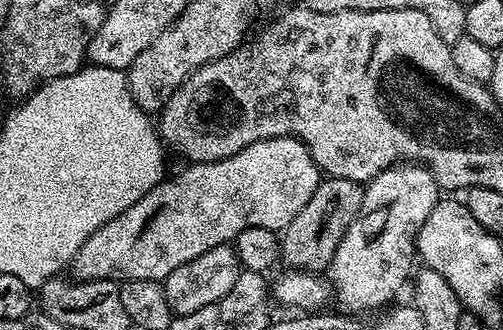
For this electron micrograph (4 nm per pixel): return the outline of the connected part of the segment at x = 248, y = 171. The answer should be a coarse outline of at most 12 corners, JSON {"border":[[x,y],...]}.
{"border":[[271,137],[187,166],[110,219],[70,266],[150,279],[282,231],[320,166]]}

